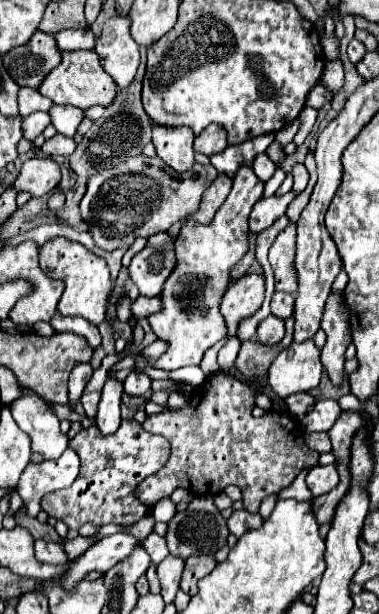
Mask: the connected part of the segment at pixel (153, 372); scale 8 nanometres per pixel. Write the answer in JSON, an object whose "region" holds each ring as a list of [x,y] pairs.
{"region":[[[148,365],[143,369],[136,368],[136,371],[148,373],[152,379],[168,379],[168,381],[202,383],[206,379],[206,375],[200,367],[182,367],[182,369],[176,369],[176,371],[158,371],[158,369],[152,369]]]}

